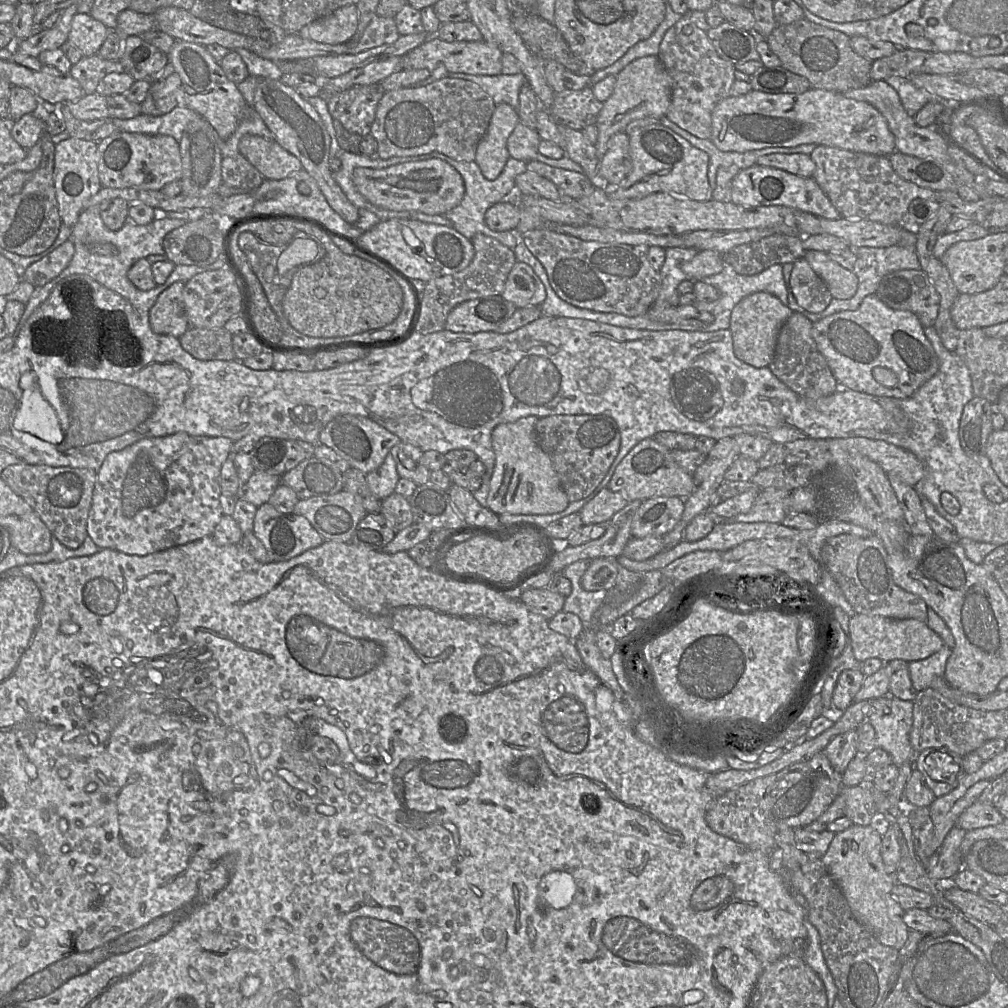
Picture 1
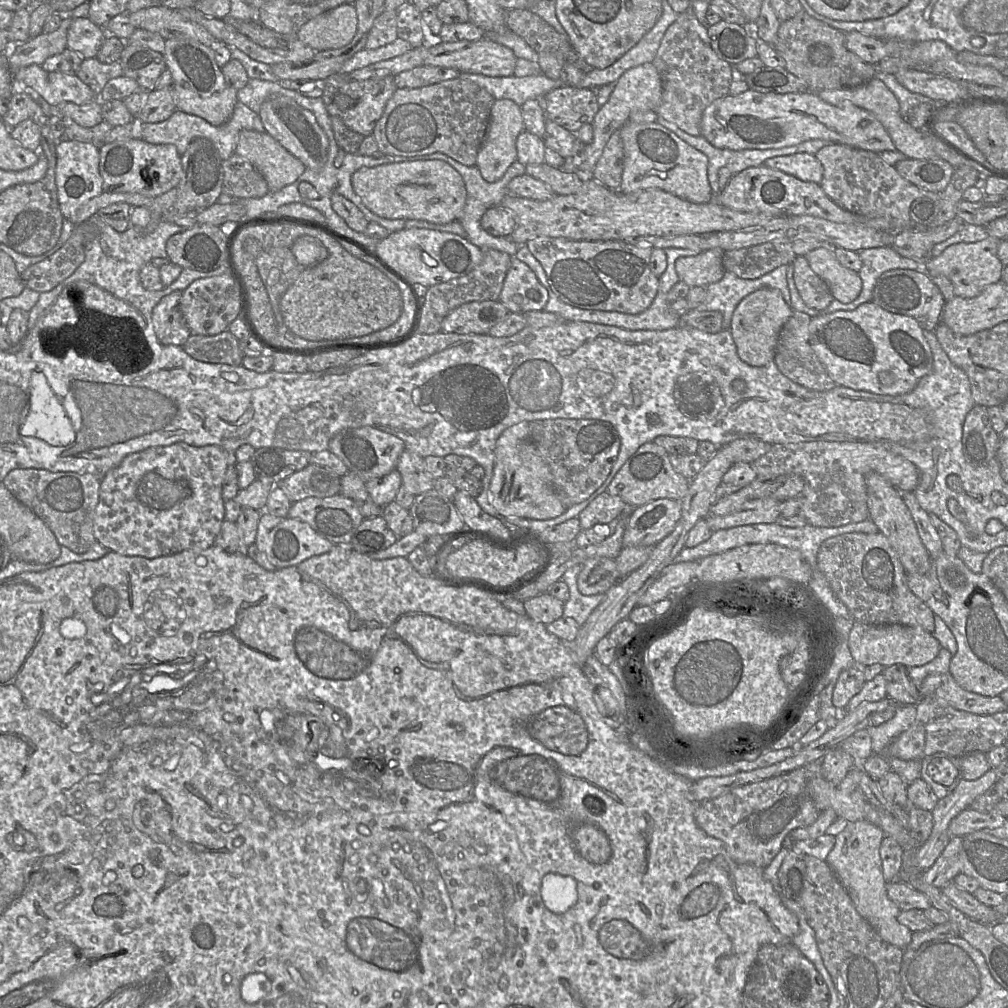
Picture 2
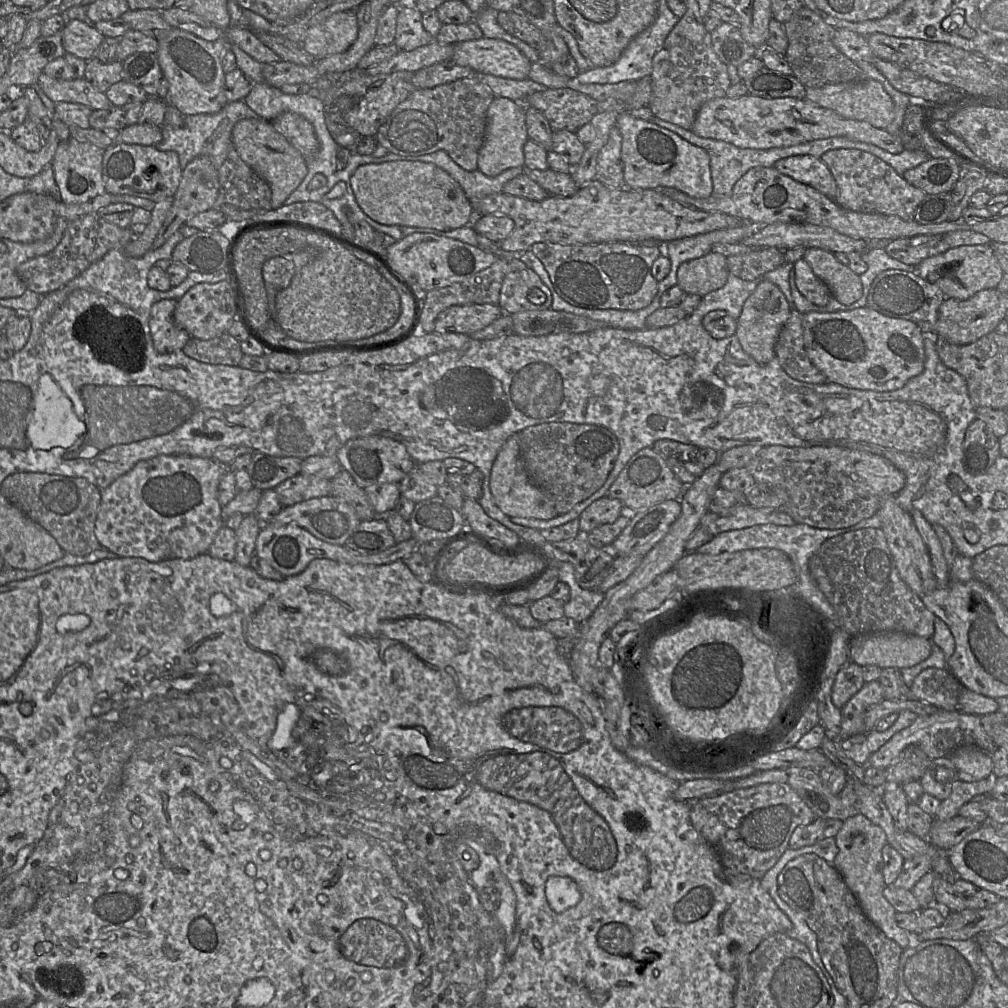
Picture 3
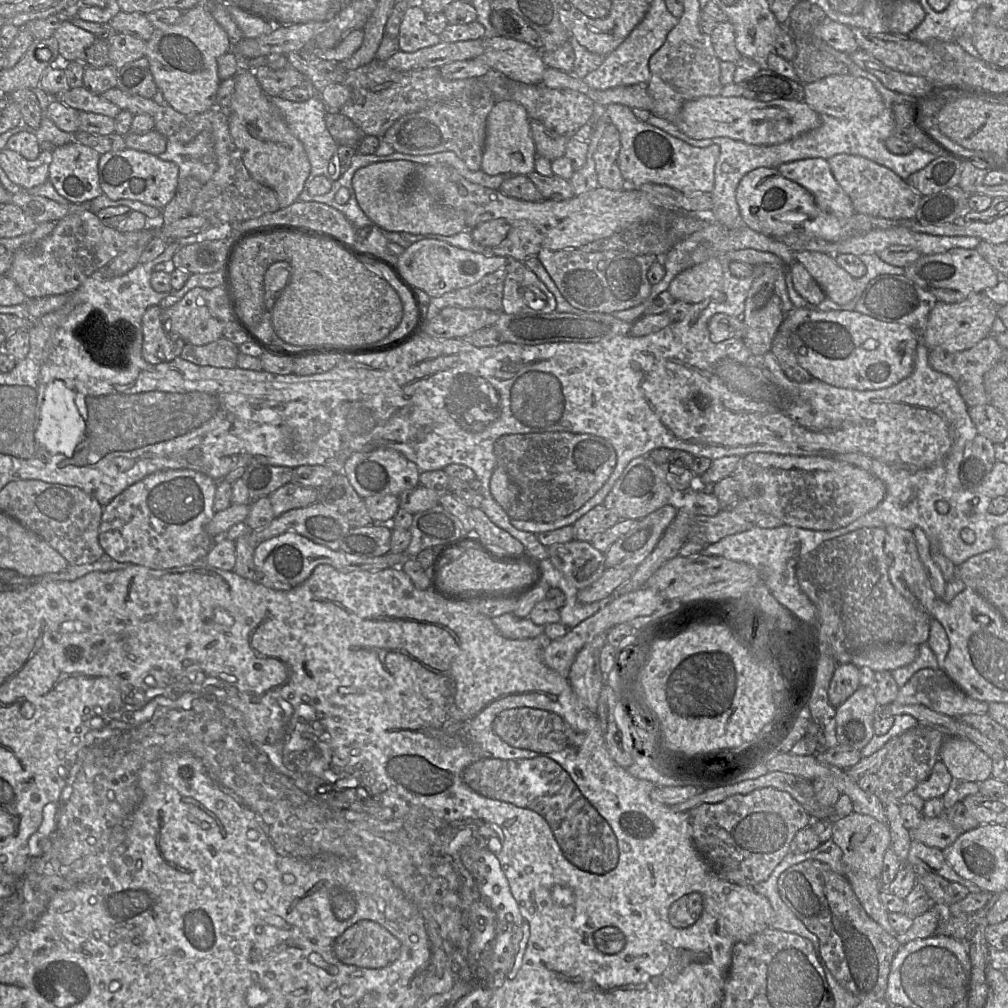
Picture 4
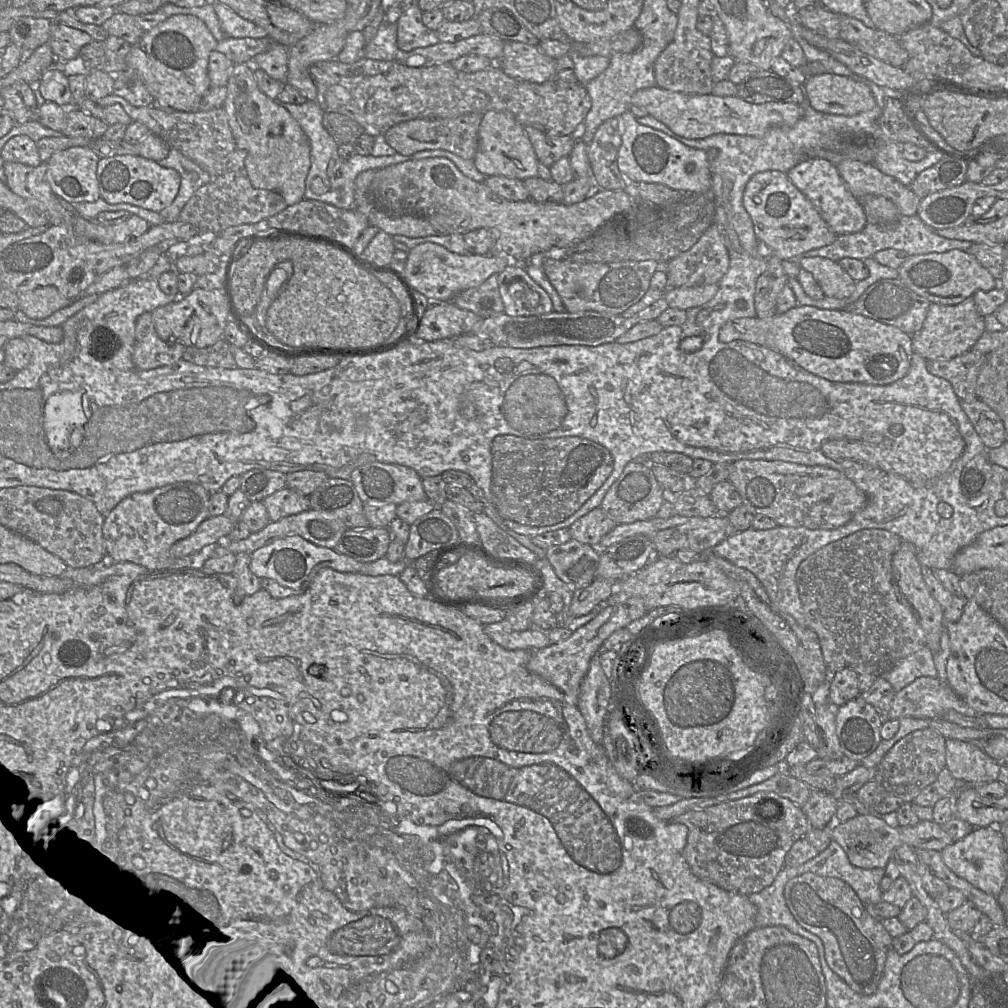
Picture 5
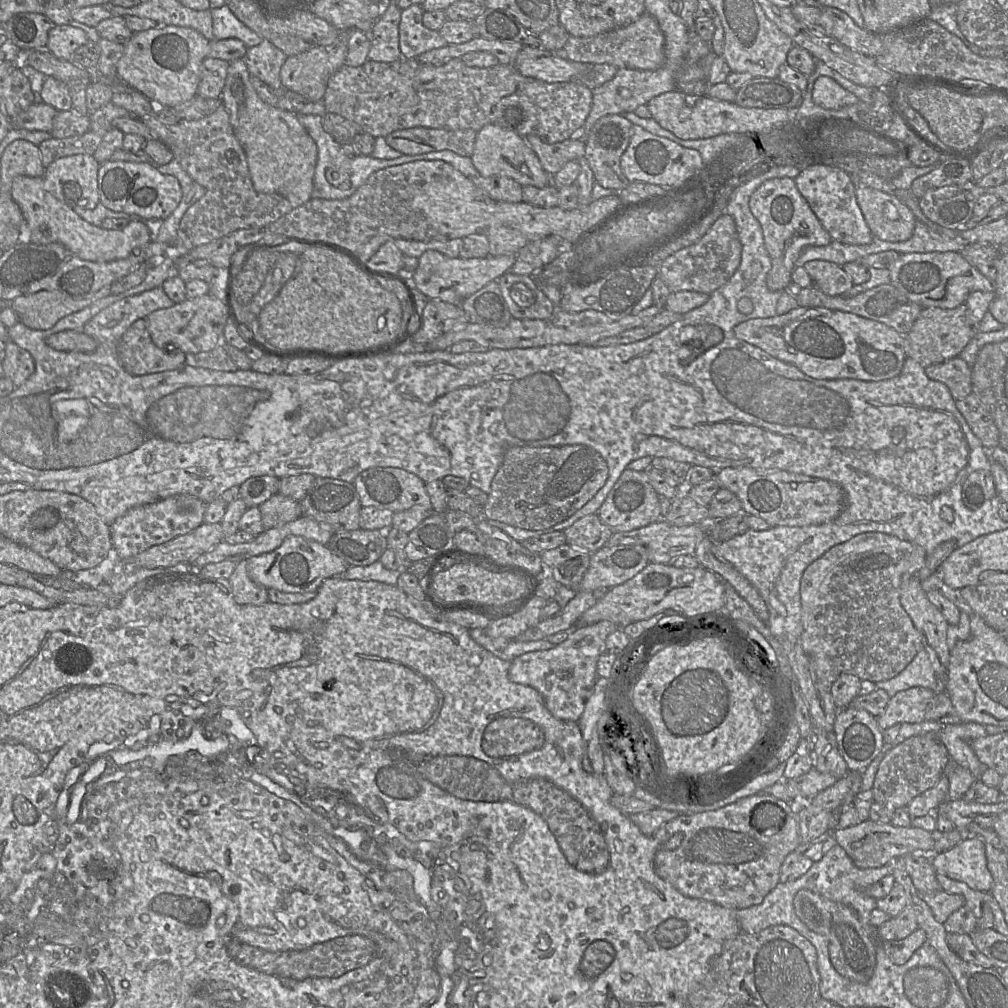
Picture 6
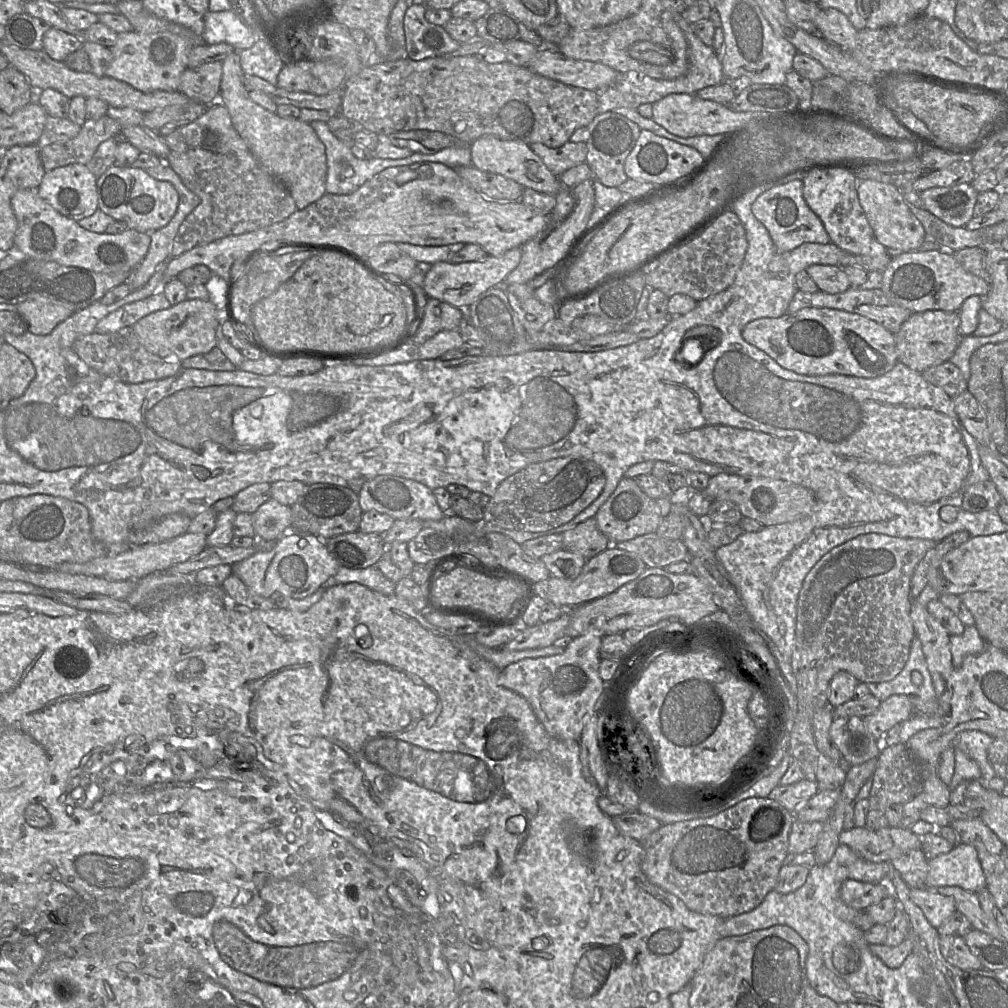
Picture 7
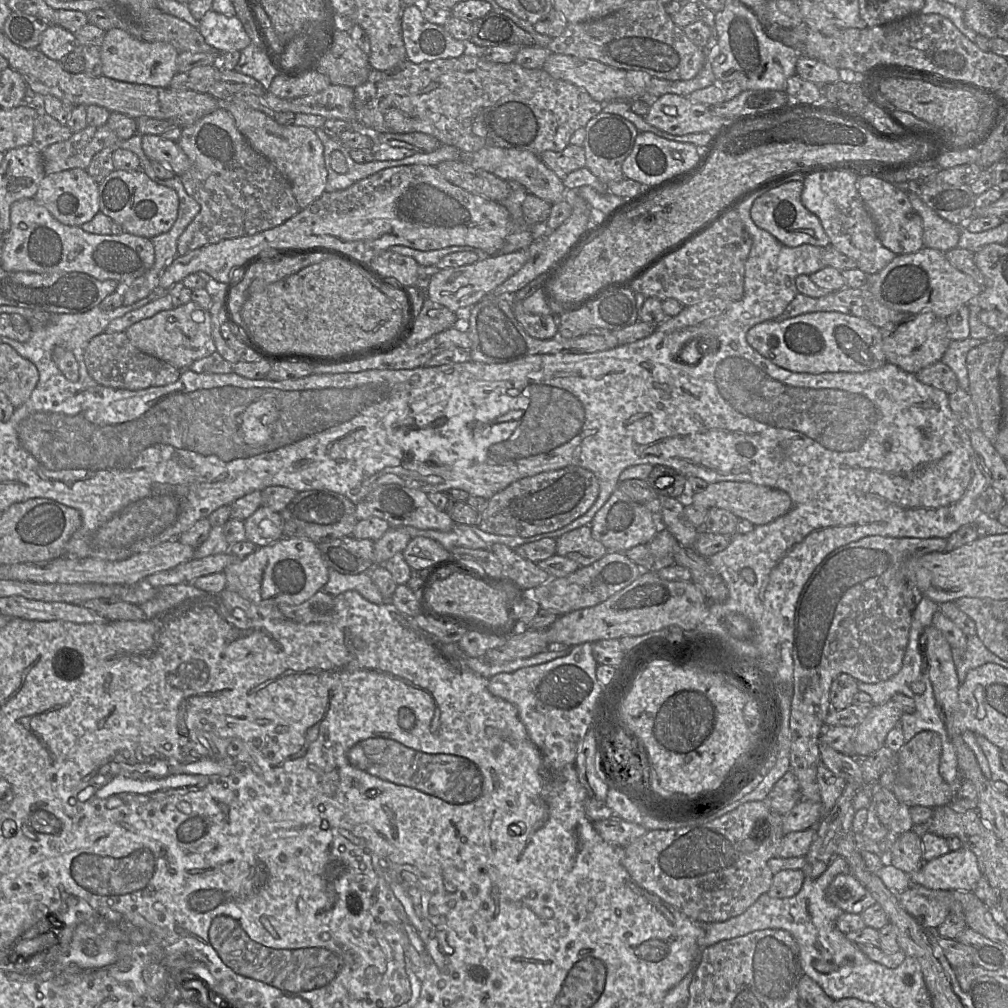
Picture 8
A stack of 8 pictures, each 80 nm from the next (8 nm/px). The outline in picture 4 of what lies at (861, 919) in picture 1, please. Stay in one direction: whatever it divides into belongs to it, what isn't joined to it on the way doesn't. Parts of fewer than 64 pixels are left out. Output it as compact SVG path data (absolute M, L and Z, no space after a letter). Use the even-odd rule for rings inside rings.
M851 813L843 818L836 818L833 826L833 842L842 850L842 862L845 877L866 913L886 932L897 937L889 921L890 912L880 899L881 873L884 855L891 845L891 833L886 823L879 822L869 815Z

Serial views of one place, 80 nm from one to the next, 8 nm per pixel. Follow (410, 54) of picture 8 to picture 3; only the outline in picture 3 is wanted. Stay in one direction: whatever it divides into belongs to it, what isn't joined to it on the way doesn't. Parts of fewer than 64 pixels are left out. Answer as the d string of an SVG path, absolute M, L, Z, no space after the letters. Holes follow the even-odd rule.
M407 1L400 5L394 43L401 51L412 51L428 45L434 38L424 29L422 13Z

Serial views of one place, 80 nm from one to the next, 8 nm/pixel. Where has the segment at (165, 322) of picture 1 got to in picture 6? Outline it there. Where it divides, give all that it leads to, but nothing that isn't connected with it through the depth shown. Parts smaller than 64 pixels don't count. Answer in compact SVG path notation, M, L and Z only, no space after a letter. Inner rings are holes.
M138 319L117 344L120 364L134 376L174 370L185 363L182 351L165 352L157 347L148 332L146 320Z

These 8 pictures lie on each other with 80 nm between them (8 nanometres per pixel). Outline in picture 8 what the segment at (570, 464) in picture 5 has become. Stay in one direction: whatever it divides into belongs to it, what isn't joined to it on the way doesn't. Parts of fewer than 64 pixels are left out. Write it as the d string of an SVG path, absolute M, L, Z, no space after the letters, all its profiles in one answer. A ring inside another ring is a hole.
M568 466L525 477L507 486L488 500L480 515L480 530L497 535L530 537L553 532L584 515L599 495L599 483L589 470Z

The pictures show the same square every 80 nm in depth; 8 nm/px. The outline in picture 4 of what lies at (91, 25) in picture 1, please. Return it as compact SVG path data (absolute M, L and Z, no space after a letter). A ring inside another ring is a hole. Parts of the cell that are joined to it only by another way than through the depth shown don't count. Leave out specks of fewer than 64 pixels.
M70 19L62 21L54 33L59 44L61 63L81 61L84 63L85 51L96 40L96 36L78 26Z

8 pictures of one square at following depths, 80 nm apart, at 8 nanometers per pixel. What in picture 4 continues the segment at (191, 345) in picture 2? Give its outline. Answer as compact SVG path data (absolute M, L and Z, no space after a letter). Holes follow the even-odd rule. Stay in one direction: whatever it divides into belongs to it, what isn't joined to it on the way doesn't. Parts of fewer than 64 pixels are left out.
M223 336L205 345L186 343L180 357L201 366L235 368L239 352L239 346Z

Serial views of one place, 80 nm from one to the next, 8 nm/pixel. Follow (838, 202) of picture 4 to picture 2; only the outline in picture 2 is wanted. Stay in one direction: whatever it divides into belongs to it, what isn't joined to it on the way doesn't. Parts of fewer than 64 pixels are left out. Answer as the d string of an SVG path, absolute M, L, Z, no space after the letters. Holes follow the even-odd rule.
M796 153L788 156L769 158L765 161L764 165L792 175L804 182L820 184L823 178L821 162L815 155L808 153Z

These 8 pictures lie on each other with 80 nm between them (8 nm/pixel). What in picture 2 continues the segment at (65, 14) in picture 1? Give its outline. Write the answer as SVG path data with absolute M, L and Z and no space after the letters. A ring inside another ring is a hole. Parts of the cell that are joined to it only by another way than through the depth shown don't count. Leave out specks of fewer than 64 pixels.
M63 15L62 22L57 30L51 33L41 33L24 43L17 43L10 50L6 50L12 75L17 70L43 62L54 55L62 54L67 48L67 38L72 23L70 15Z

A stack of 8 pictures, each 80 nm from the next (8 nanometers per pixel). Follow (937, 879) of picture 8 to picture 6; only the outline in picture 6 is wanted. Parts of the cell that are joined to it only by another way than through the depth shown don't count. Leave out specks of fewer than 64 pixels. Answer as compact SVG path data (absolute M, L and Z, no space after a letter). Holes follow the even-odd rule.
M965 836L955 847L933 853L932 866L936 874L966 883L970 888L989 892L993 878L987 868L984 842L975 836Z

